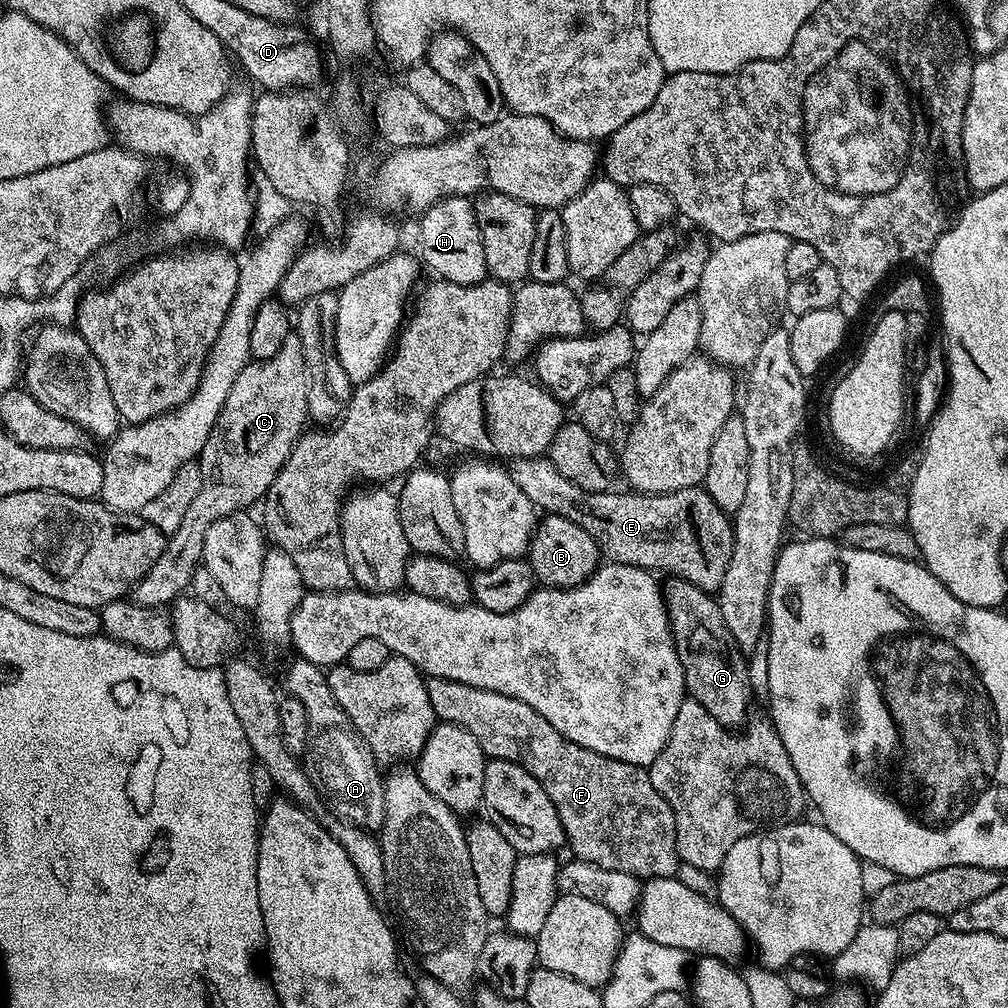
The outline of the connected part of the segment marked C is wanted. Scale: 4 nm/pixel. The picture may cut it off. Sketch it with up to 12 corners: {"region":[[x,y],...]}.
{"region":[[290,334],[253,359],[198,457],[182,526],[132,589],[163,609],[189,591],[206,530],[268,495],[309,423]]}

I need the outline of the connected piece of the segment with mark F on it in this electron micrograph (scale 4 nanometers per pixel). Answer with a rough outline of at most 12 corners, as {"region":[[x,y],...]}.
{"region":[[425,684],[439,721],[521,764],[575,859],[641,881],[682,861],[647,767],[520,699]]}

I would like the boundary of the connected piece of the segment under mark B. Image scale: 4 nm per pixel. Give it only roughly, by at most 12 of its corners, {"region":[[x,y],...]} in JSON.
{"region":[[570,518],[537,523],[526,559],[541,585],[577,588],[601,567]]}

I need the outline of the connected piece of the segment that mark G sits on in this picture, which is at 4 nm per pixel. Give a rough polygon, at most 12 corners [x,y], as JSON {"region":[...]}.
{"region":[[662,584],[687,695],[725,728],[749,719],[746,654],[719,599]]}

